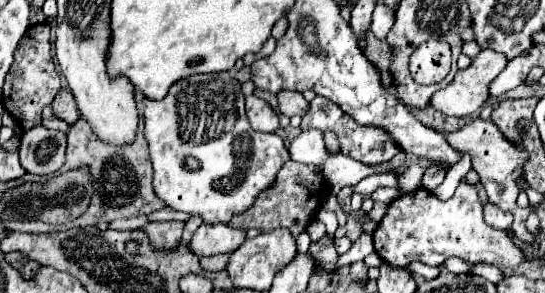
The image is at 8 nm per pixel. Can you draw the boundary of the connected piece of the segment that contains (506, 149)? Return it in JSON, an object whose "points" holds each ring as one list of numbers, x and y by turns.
{"points":[[475,117,475,121,467,123,463,129,455,133,447,133,445,139,449,145,453,145,461,153,469,153,473,161,473,169,479,173,479,179,489,195,489,201,499,205,503,211,517,211,517,195,521,193,521,185,517,183,523,179,523,167,529,161,529,153,525,147,509,141,499,127,491,121,483,121,481,117]]}

